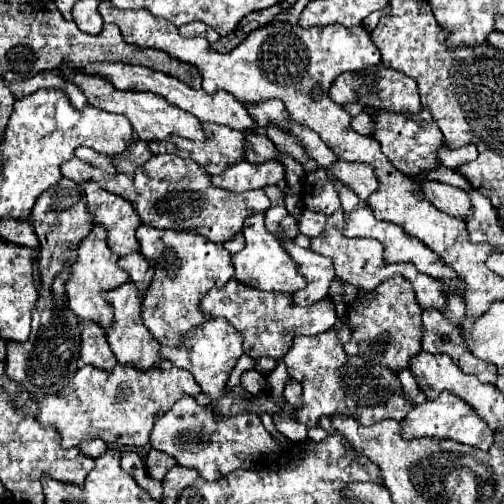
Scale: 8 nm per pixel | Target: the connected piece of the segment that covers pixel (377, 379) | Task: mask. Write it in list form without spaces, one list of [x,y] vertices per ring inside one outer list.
[[[336,322],[330,330],[316,336],[296,336],[292,348],[284,356],[284,364],[288,366],[288,374],[296,376],[302,384],[302,406],[294,408],[290,418],[306,424],[308,428],[318,426],[320,418],[326,416],[350,416],[356,418],[362,426],[372,426],[384,418],[402,420],[412,404],[402,398],[402,384],[396,374],[386,370],[384,366],[366,364],[362,358],[352,358],[344,354],[344,346],[348,342],[348,326],[344,322]]]

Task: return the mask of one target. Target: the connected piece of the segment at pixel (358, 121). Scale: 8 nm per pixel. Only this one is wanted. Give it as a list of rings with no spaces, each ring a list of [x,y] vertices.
[[[366,112],[360,114],[360,116],[356,116],[356,118],[352,118],[352,126],[362,135],[371,136],[374,134],[375,126],[372,124],[372,118]]]

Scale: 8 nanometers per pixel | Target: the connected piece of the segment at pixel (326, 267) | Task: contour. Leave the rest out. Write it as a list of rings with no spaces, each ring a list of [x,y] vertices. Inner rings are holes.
[[[280,236],[280,238],[282,238],[282,246],[288,250],[292,260],[296,262],[298,272],[306,278],[306,288],[294,292],[292,302],[296,306],[312,306],[314,302],[324,300],[328,296],[328,288],[336,276],[330,258],[320,256],[312,250],[300,248],[290,238],[284,238],[284,236]]]

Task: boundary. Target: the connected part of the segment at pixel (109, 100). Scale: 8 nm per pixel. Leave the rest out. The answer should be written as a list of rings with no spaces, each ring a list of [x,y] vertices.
[[[68,64],[62,66],[60,72],[70,82],[74,82],[76,86],[82,88],[82,92],[86,94],[86,98],[90,100],[92,106],[98,106],[98,108],[102,108],[106,112],[116,112],[116,114],[126,116],[140,140],[152,142],[152,140],[168,138],[172,134],[188,138],[188,140],[196,140],[196,142],[204,142],[206,140],[206,132],[202,130],[202,122],[194,114],[190,114],[186,110],[178,110],[178,106],[172,106],[170,102],[166,102],[166,98],[162,98],[158,94],[150,94],[150,92],[120,92],[110,82],[106,82],[104,78],[82,76],[82,74],[74,72],[74,68],[68,66]]]

